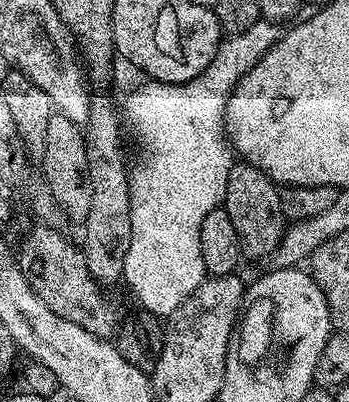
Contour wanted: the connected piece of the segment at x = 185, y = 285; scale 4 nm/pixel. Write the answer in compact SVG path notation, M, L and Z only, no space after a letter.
M261 21L250 25L246 33L227 36L221 42L214 61L206 65L198 77L188 83L144 81L137 91L128 95L128 115L140 142L140 160L130 173L132 204L130 205L130 253L126 253L123 282L128 283L134 298L143 310L152 315L170 317L183 305L186 297L198 289L206 278L200 234L206 213L221 206L226 197L226 177L234 162L234 152L224 134L224 110L236 82L252 68L278 38L275 23Z

